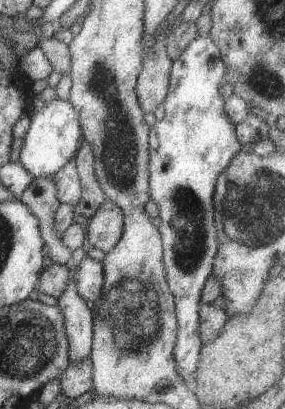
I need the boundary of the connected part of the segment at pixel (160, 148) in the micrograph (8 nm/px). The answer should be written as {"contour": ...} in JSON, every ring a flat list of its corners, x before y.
{"contour":[[209,34,197,36,172,62,168,94,164,101,165,116,150,128,148,141,150,199,160,209,161,226,158,230,162,237,165,277,174,296,178,321,173,359,176,361,178,374,187,387,192,388,200,357,199,350,202,348,198,332,199,310,202,306,200,297,205,282,212,275,213,260,219,247,214,222,214,187,219,175,225,171,237,152,241,151,242,146,237,139,236,124,227,115,226,99,221,95,221,86,227,81,226,76,227,70,217,43]]}

